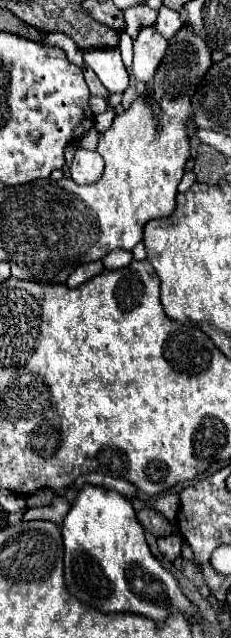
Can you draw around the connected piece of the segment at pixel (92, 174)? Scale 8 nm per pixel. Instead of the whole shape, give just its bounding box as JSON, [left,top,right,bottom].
[71,148,103,184]

